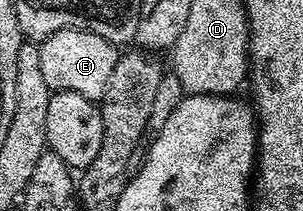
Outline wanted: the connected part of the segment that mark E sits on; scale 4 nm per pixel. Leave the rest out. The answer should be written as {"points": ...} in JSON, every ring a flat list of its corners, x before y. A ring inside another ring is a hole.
{"points":[[59,30,51,34,49,38,43,39,39,43,39,50,43,79,46,80,46,84,52,92,69,90,70,92,78,92,78,96,86,96,93,100,103,98,106,92,106,84,110,80,110,72,114,72,114,64,118,57,117,43,102,40,102,36,98,36,89,30]]}

